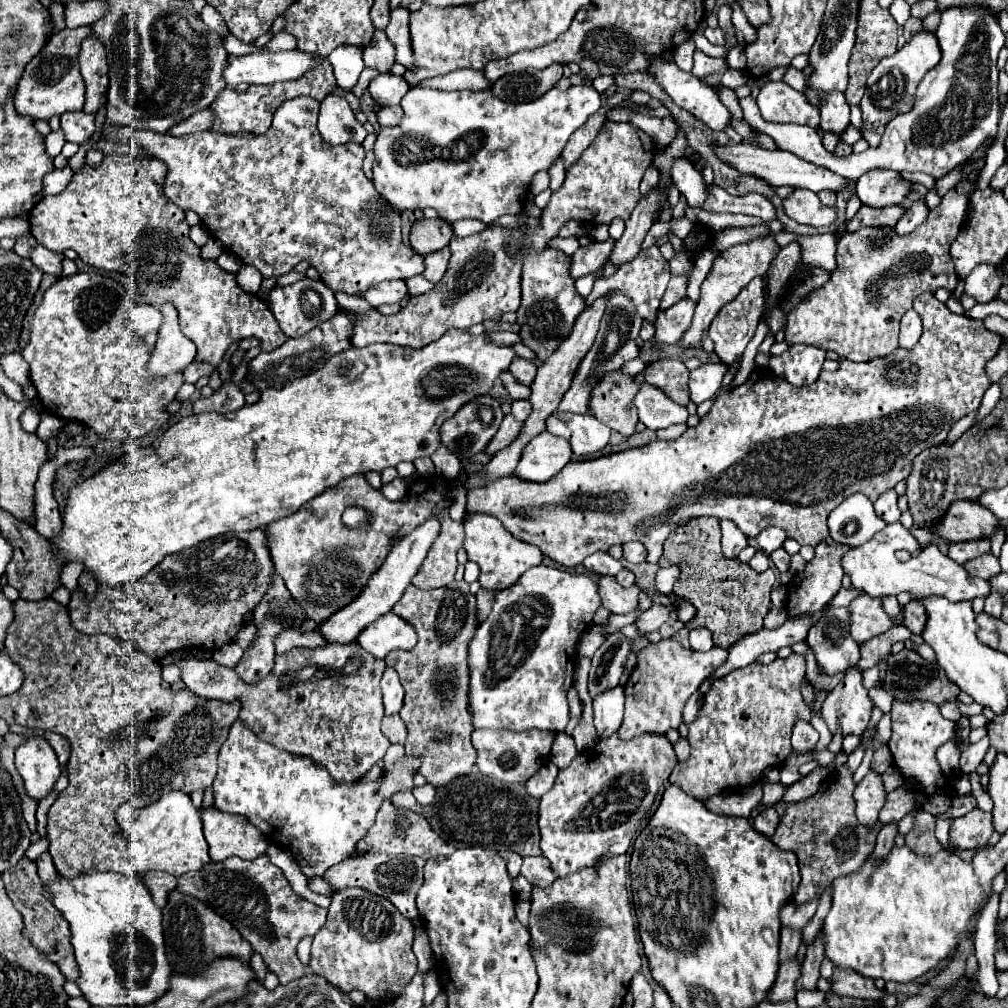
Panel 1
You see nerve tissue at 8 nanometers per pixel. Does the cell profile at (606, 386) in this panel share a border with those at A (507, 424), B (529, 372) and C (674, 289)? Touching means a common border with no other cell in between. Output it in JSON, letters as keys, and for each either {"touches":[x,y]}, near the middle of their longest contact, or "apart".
{"A":"apart","B":"apart","C":"apart"}

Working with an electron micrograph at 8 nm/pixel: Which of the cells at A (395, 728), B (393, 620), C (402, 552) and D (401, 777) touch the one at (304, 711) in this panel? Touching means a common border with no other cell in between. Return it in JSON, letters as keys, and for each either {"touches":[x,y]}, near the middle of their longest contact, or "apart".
{"A":{"touches":[383,733]},"B":{"touches":[368,651]},"C":{"touches":[340,643]},"D":{"touches":[297,753]}}

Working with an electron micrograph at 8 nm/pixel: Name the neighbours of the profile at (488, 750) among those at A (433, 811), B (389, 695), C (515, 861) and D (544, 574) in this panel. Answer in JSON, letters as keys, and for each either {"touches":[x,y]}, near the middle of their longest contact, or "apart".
{"A":{"touches":[495,778]},"B":"apart","C":"apart","D":{"touches":[516,731]}}

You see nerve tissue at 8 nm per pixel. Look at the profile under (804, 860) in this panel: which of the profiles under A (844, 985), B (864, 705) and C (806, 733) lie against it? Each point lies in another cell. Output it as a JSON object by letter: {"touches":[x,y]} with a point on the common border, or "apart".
{"A":"apart","B":"apart","C":"apart"}

